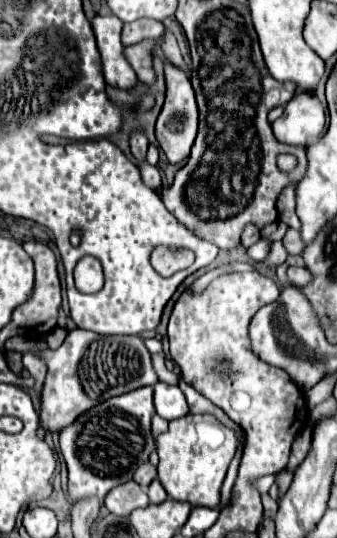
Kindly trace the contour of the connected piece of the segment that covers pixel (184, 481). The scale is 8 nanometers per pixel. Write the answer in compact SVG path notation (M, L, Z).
M186 414L170 422L170 428L156 438L156 446L160 456L158 480L168 496L192 506L218 508L220 486L236 452L236 434L212 414Z

